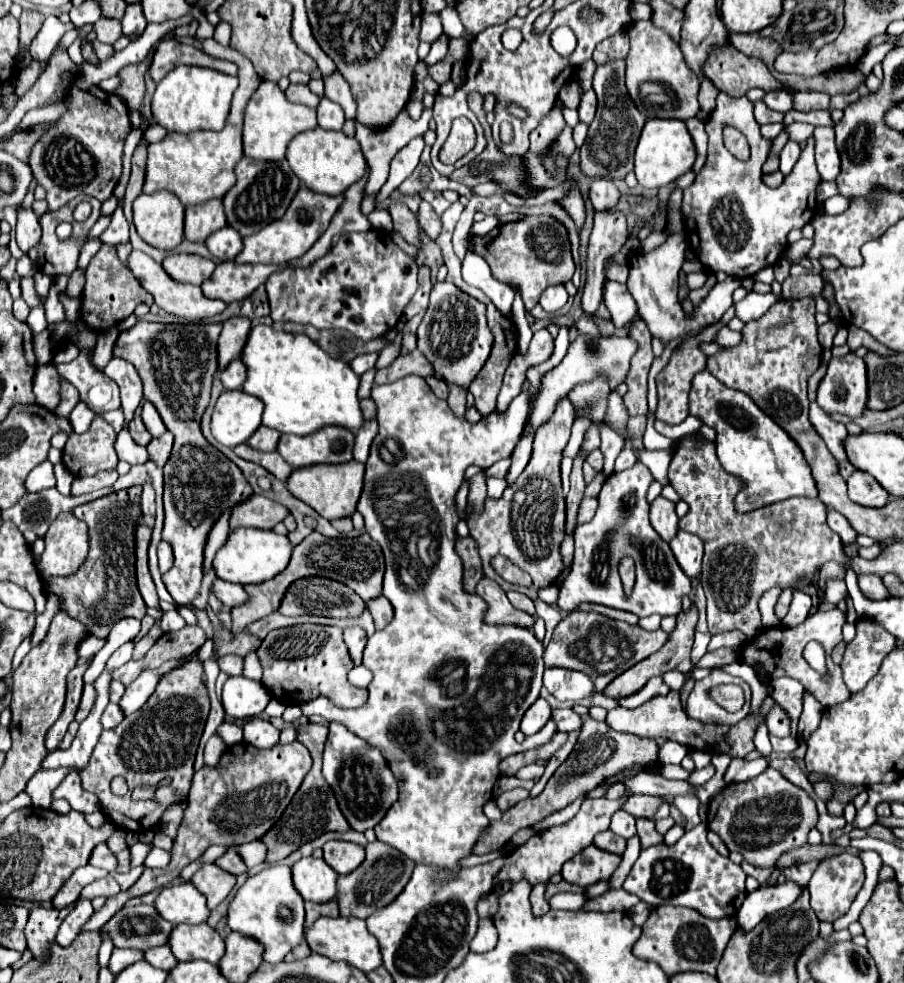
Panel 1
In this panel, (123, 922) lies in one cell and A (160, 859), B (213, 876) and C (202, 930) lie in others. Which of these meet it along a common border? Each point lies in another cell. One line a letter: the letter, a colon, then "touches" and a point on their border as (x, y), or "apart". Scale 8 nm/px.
A: apart
B: apart
C: touches (169, 934)

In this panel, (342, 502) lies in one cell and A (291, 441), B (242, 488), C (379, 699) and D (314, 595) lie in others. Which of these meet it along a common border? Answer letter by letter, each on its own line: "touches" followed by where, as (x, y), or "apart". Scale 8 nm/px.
A: touches (322, 463)
B: apart
C: touches (362, 486)
D: apart

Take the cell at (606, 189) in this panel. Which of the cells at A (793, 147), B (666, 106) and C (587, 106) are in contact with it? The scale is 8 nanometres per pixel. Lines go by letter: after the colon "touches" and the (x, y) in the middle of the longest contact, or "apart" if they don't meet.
A: apart
B: apart
C: apart

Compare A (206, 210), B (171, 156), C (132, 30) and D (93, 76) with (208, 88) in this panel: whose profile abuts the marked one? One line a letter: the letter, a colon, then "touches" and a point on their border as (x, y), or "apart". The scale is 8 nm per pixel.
A: apart
B: touches (212, 129)
C: apart
D: apart

